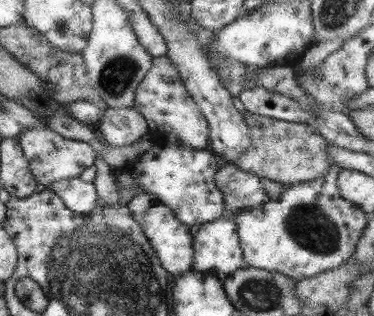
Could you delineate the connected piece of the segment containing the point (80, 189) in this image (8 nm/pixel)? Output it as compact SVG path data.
M78 177L73 179L54 181L52 184L39 185L37 191L51 190L58 195L67 209L77 213L86 214L95 209L98 193L96 187L91 182L85 182Z

